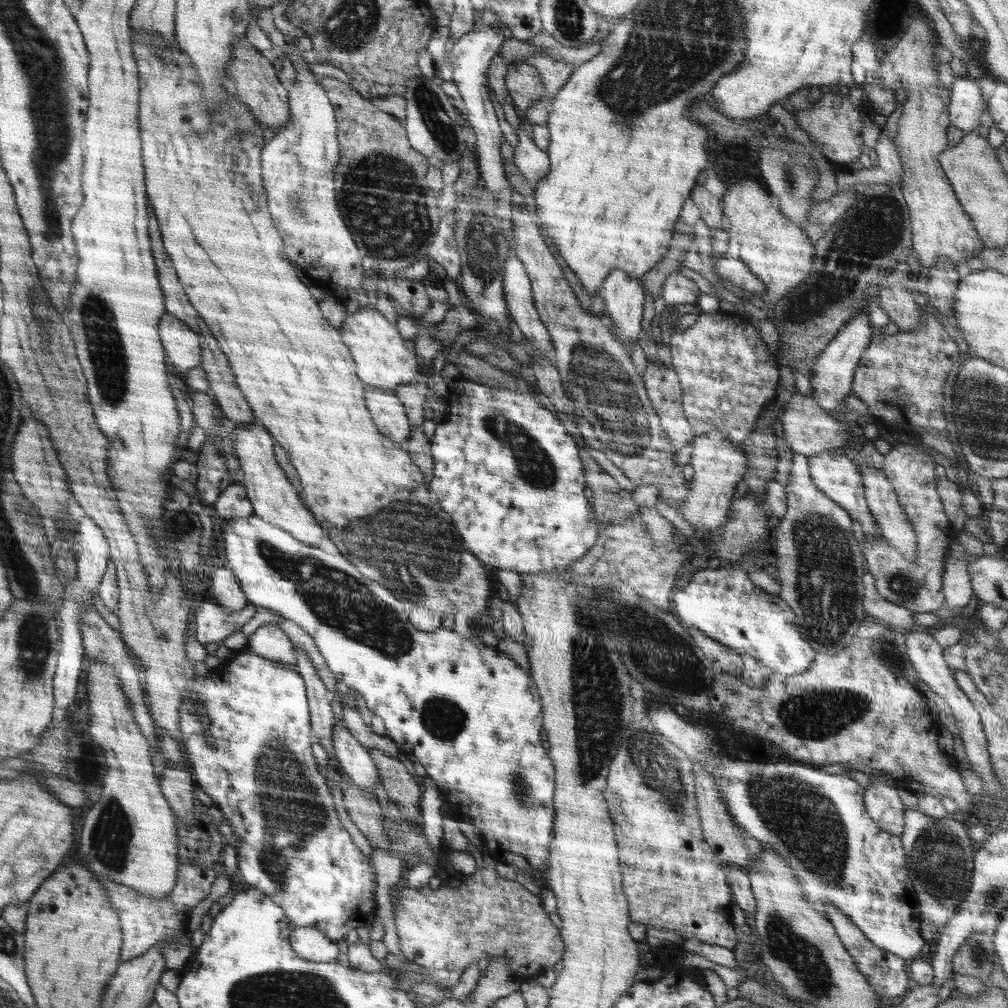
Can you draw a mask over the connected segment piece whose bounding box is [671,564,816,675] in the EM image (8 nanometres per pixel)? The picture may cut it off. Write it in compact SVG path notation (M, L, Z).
M732 564L731 568L694 572L685 586L676 587L671 610L686 625L696 627L740 655L753 656L773 673L795 675L812 664L816 652L798 632L795 612L776 594L775 591L768 596L748 579L747 572Z

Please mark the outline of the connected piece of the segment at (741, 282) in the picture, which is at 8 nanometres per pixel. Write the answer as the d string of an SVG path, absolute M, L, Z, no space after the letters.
M715 256L716 272L732 282L732 284L741 287L749 294L765 296L765 284L742 262L736 258Z

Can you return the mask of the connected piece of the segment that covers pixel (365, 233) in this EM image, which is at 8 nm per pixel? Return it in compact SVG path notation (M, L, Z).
M324 77L323 90L335 109L335 120L341 122L339 134L339 161L335 168L335 197L344 218L348 218L347 227L350 229L356 244L364 247L366 253L376 256L378 271L401 272L412 264L420 264L420 260L429 261L429 272L438 277L447 277L446 269L429 257L431 244L439 232L440 219L446 210L439 205L437 195L426 182L426 173L431 159L418 153L411 147L407 139L406 128L398 117L381 112L370 99L356 92L351 85L338 79Z

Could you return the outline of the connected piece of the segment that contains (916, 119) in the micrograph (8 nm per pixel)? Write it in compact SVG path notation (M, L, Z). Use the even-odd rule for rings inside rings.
M914 17L908 27L906 27L900 41L889 53L888 59L885 59L886 68L892 69L898 74L898 78L900 78L903 87L908 92L906 101L900 105L902 107L902 114L898 119L898 135L893 141L903 166L901 193L909 208L913 248L918 254L918 259L924 268L929 268L938 259L946 259L955 268L960 264L961 267L959 269L963 269L965 262L968 259L978 256L984 246L979 233L974 228L974 224L972 224L971 218L961 207L948 177L944 174L943 168L938 162L940 153L949 148L947 143L947 128L952 125L949 117L951 94L949 93L949 89L944 87L942 81L938 79L937 68L940 64L938 58L939 44L936 34L928 26L929 24L926 23L924 18Z

